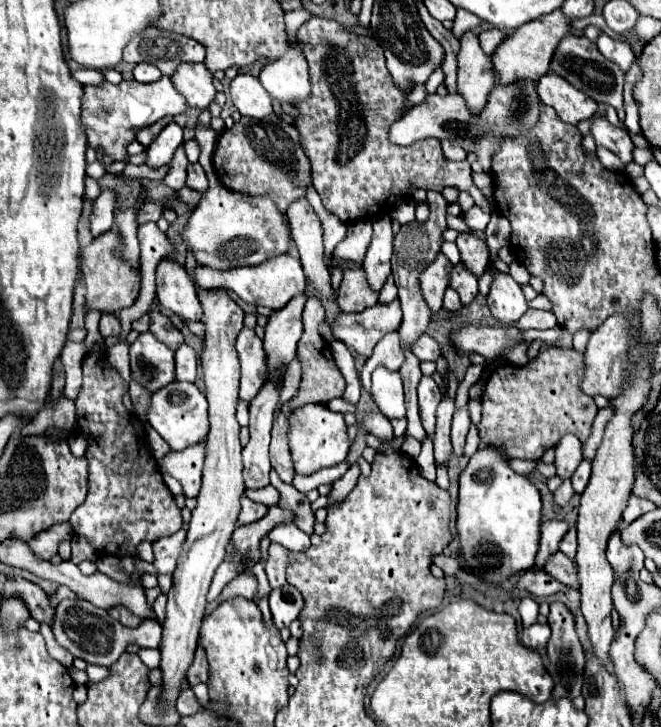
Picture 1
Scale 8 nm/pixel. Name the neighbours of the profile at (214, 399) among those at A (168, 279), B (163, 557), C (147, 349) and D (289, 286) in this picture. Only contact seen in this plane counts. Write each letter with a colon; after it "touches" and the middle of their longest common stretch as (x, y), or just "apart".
A: touches (200, 304)
B: touches (180, 551)
C: apart
D: touches (213, 288)

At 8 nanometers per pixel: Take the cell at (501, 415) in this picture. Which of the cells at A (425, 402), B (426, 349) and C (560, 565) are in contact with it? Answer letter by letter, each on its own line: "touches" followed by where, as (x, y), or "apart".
A: apart
B: apart
C: apart

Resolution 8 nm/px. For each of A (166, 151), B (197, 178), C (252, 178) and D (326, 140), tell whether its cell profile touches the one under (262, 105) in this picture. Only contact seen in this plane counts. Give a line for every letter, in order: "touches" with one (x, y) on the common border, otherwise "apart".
A: apart
B: apart
C: touches (257, 119)
D: apart

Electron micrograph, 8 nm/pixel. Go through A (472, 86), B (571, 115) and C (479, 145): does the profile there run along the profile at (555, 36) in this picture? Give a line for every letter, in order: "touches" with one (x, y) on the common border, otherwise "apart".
A: touches (493, 66)
B: touches (543, 74)
C: touches (516, 80)

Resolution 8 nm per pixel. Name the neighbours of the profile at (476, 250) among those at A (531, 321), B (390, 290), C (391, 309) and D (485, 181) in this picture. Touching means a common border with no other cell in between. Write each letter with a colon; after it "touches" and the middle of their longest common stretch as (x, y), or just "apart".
A: apart
B: apart
C: apart
D: apart

